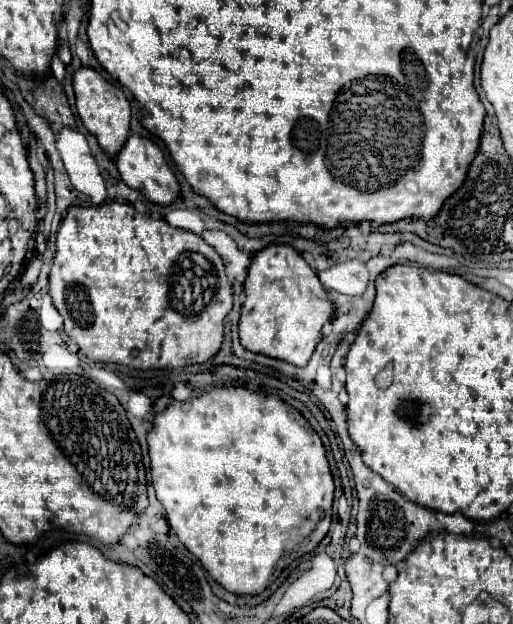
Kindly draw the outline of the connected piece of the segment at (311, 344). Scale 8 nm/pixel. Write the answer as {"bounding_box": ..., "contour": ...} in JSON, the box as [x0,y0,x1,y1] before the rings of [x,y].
{"bounding_box":[239,244,335,368],"contour":[[[271,244],[251,258],[245,280],[245,304],[241,308],[239,338],[255,354],[285,360],[297,368],[307,366],[315,346],[323,338],[323,326],[335,318],[335,304],[299,252],[287,244]]]}

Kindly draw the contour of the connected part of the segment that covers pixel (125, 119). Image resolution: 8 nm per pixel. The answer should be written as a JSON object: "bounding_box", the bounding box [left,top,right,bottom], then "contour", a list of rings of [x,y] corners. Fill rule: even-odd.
{"bounding_box":[73,66,131,158],"contour":[[[87,66],[79,68],[73,74],[73,88],[77,94],[77,112],[81,116],[81,122],[97,138],[99,146],[111,158],[115,158],[115,154],[119,154],[119,146],[123,146],[123,142],[127,142],[127,134],[131,134],[129,132],[131,108],[129,108],[125,94],[119,88],[115,88],[113,84],[109,84],[107,80],[103,80],[103,76],[99,72],[95,72],[93,68],[87,68]]]}

